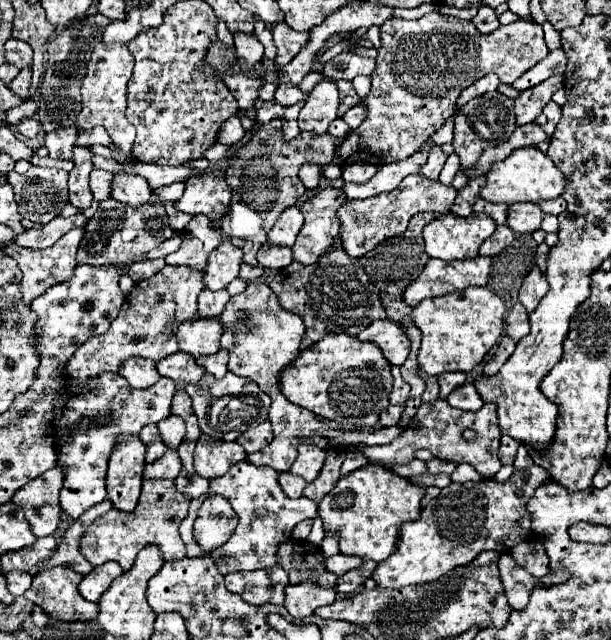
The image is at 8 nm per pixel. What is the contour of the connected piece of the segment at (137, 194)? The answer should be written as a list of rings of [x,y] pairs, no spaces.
[[[116,172],[112,182],[112,198],[122,204],[128,204],[130,208],[140,208],[144,204],[150,204],[152,190],[144,178]]]

